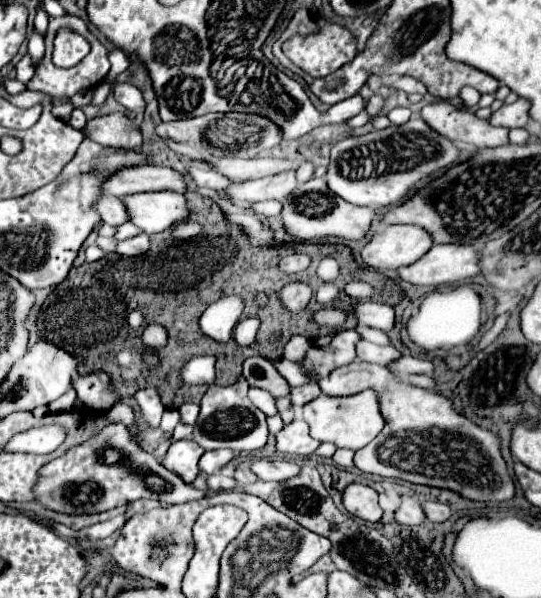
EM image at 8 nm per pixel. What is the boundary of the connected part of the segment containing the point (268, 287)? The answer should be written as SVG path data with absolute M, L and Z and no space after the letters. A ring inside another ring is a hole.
M188 191L186 193L186 199L188 199L188 207L192 209L192 221L200 223L204 227L204 231L194 237L194 239L186 239L186 241L174 241L172 239L172 231L164 231L164 233L156 233L150 237L152 241L152 263L150 263L150 257L148 255L140 255L140 257L120 257L120 259L100 259L96 263L92 263L92 267L88 263L84 263L82 267L78 269L72 269L72 273L66 277L64 283L58 285L56 289L56 297L58 301L52 303L52 297L44 303L38 319L44 321L46 325L46 337L48 341L52 341L54 345L60 345L62 349L70 351L76 359L80 359L80 363L84 363L86 367L80 367L80 373L90 373L90 371L96 371L96 369L104 369L112 379L114 379L114 385L120 393L120 397L132 397L138 389L144 389L144 387L156 387L162 395L162 403L166 409L178 409L182 403L198 403L202 399L202 395L206 393L206 387L188 387L180 381L178 373L180 369L192 359L192 357L198 357L198 355L218 355L218 371L216 371L216 383L218 385L232 385L238 381L238 377L242 375L242 363L244 363L244 349L236 345L234 339L226 341L226 343L218 343L214 341L212 337L204 335L200 325L198 325L198 319L202 315L202 311L214 303L216 299L220 299L222 295L228 295L228 293L236 293L244 299L246 303L246 317L258 317L262 321L260 329L258 329L258 335L256 335L256 345L250 347L254 349L254 355L262 355L270 361L276 361L282 357L282 349L288 341L288 337L292 335L306 335L310 339L318 339L318 337L324 337L328 333L332 333L330 329L326 327L318 327L314 321L312 321L312 313L320 307L318 303L310 303L306 309L298 311L298 313L292 313L288 311L286 307L280 305L280 299L278 299L278 291L288 283L288 281L294 281L294 279L302 279L302 281L312 281L314 279L314 273L316 273L316 267L320 263L322 257L334 257L338 263L356 263L354 257L352 257L352 251L348 245L328 245L328 243L320 243L320 245L310 245L310 243L278 243L274 241L274 245L270 247L256 247L250 243L248 235L242 231L240 225L236 223L228 223L222 209L210 199L210 197L204 197L200 193L194 193L194 191ZM286 251L298 251L298 253L308 253L310 259L312 259L312 265L308 267L308 271L300 273L300 275L286 275L278 269L278 261L280 257L286 255ZM256 293L266 293L268 295L268 303L266 307L260 307L256 303ZM132 309L140 309L146 317L146 323L162 323L168 333L170 333L170 349L162 349L160 351L160 369L152 369L144 363L144 351L142 351L142 341L140 341L140 335L142 335L142 329L138 331L132 331L128 327L128 315L132 313ZM272 331L280 331L282 333L282 341L280 343L270 343L268 337Z

